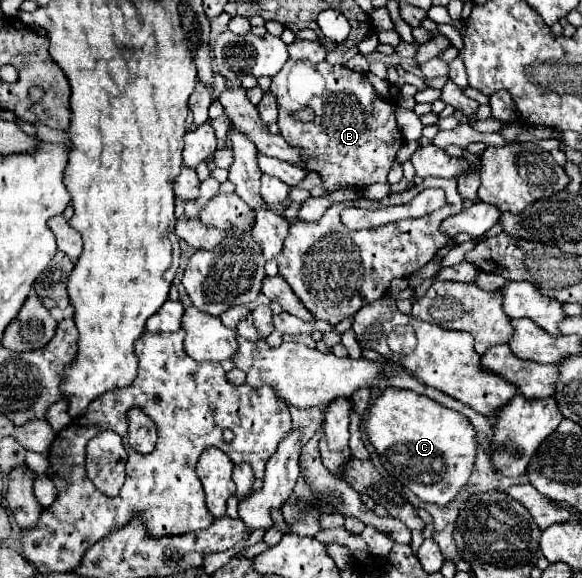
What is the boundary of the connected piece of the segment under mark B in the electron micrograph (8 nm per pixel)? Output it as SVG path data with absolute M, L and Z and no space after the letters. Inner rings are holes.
M287 60L281 72L271 80L271 92L275 92L279 104L279 132L289 146L301 148L305 156L319 166L317 170L325 170L325 176L321 176L325 194L343 186L361 188L387 182L397 150L403 146L403 134L395 122L395 102L379 96L365 74L327 62L309 64ZM305 106L325 110L325 124L323 112L317 112L311 122L295 120L291 110L301 110Z

